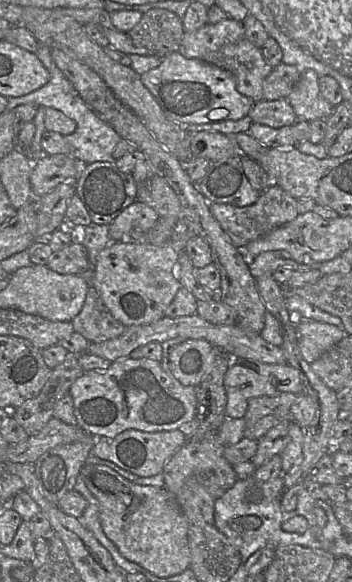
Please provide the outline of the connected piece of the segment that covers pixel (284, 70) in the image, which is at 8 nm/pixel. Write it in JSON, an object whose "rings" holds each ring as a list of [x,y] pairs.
{"rings":[[[281,62],[274,67],[263,83],[263,99],[278,100],[287,98],[292,92],[303,71],[294,65]]]}

